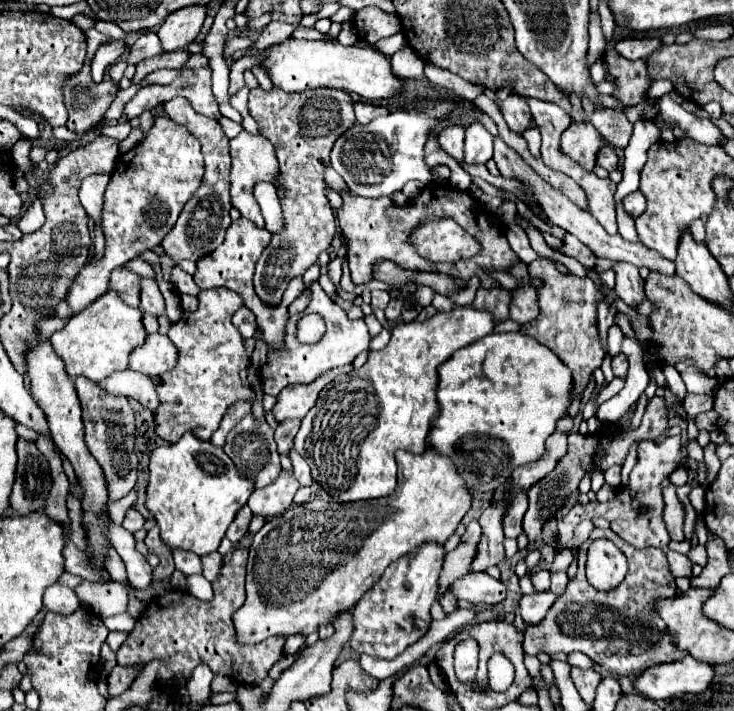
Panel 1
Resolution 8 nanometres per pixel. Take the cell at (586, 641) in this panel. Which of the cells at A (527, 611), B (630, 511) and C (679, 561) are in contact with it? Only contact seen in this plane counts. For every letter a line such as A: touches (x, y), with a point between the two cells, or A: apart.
A: touches (546, 613)
B: touches (630, 543)
C: touches (669, 566)

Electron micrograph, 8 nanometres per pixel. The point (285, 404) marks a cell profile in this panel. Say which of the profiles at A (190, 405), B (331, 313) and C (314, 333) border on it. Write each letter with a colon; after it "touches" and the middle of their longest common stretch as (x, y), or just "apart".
A: apart
B: touches (313, 379)
C: apart

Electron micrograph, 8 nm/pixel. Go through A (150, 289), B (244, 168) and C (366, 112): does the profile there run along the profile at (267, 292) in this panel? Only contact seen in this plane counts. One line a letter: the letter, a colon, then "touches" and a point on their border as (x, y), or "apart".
A: apart
B: touches (274, 153)
C: touches (353, 113)

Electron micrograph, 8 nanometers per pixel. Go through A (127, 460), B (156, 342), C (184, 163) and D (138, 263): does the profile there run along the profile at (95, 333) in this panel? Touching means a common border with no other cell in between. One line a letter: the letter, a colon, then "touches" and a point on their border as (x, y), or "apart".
A: touches (87, 378)
B: touches (134, 348)
C: touches (90, 303)
D: apart

